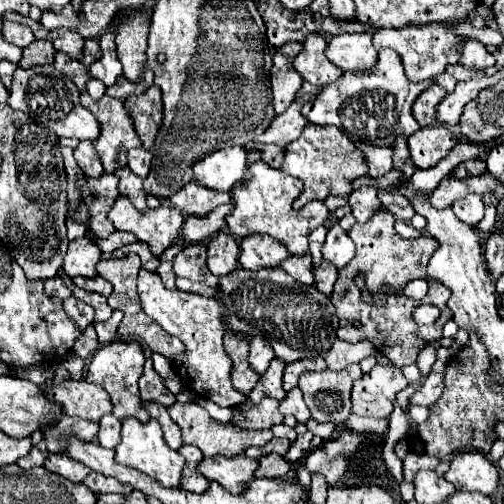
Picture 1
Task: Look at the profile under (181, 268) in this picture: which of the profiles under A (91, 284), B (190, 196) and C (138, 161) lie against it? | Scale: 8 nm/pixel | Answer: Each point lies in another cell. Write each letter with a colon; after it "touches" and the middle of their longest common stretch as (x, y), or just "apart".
A: apart
B: apart
C: apart

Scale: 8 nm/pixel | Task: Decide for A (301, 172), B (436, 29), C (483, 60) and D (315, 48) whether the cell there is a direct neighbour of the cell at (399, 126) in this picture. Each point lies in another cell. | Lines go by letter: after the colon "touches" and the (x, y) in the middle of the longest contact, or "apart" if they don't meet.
A: touches (336, 127)
B: touches (403, 67)
C: apart
D: touches (332, 81)

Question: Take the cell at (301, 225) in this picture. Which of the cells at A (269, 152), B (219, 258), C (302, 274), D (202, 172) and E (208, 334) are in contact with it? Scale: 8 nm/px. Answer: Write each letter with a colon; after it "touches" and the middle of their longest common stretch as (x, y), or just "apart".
A: touches (269, 165)
B: touches (229, 232)
C: touches (299, 253)
D: touches (235, 184)
E: apart

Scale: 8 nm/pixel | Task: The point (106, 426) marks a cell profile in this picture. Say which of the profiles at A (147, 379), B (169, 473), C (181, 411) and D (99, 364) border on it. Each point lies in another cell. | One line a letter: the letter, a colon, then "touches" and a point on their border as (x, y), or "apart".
A: apart
B: touches (120, 434)
C: apart
D: touches (116, 416)

